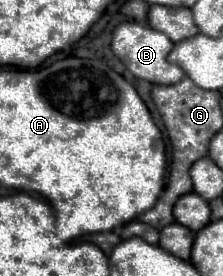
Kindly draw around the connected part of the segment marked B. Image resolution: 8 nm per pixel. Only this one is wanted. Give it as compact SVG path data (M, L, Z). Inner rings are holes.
M134 20L132 22L122 22L114 30L110 46L112 46L112 52L126 64L126 68L142 80L148 80L152 84L170 86L170 84L176 84L184 78L184 70L176 68L176 64L168 62L168 52L172 52L174 42L168 40L168 36L164 36L164 32L156 32L148 26L142 26L138 22L134 22Z

